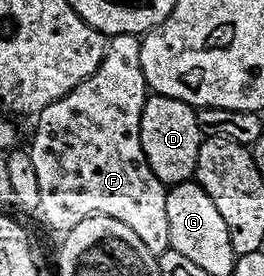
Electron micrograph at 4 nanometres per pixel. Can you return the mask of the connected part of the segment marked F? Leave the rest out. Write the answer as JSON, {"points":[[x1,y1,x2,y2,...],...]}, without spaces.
{"points":[[113,35,107,40,104,48,104,56,98,65,98,69,86,80,79,83,70,93,63,95,58,101,46,105,42,109,38,118,35,120,36,132,32,135,32,147,30,154,34,161,34,174,38,176,38,193,40,194,39,218,44,218,44,223,52,231,66,233,78,225,78,221,86,221,90,217,114,217,114,221,122,221,122,225,127,225,131,231,150,249,154,256,165,255,170,249,170,225,166,221,166,197,168,196,168,187,157,175,150,169,146,161,146,153,142,149,140,140,140,122,142,121,142,109,144,102,148,100,150,88,146,77,142,73,142,57,140,56,140,39,135,35]]}

